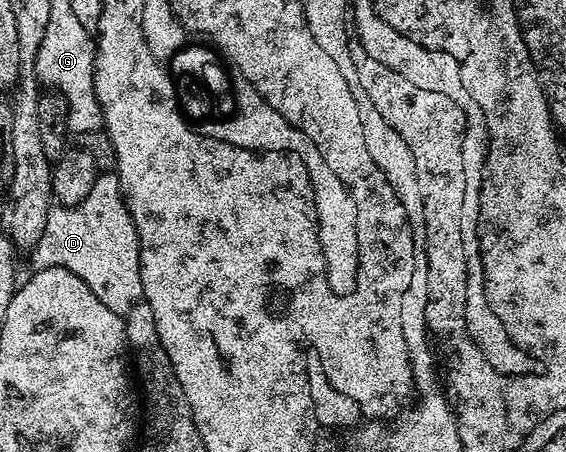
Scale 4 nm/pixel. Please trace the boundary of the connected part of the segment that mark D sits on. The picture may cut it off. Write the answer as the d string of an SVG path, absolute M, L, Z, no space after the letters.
M103 172L92 186L92 194L71 208L51 207L44 234L32 250L35 269L66 268L76 274L108 306L124 314L143 299L140 278L140 246L117 175Z

